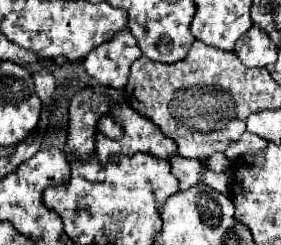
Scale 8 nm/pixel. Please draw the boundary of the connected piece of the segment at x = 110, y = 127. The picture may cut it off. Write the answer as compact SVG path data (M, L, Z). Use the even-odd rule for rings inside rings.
M104 115L102 119L100 119L100 123L98 123L98 129L106 135L106 137L110 137L110 139L118 139L120 135L122 135L122 129L120 129L120 125L110 117L110 115Z

